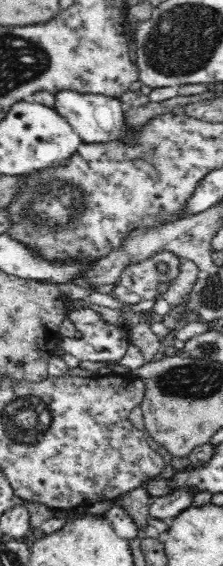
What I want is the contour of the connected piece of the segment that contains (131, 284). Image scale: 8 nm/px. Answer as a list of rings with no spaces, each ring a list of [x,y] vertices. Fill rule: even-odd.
[[[162,249],[160,253],[148,259],[134,261],[128,267],[124,267],[120,277],[114,281],[112,291],[107,294],[123,305],[134,305],[141,301],[152,300],[157,296],[158,286],[161,283],[171,286],[179,273],[180,257],[167,249]],[[160,261],[170,266],[167,274],[158,272],[156,264]]]

